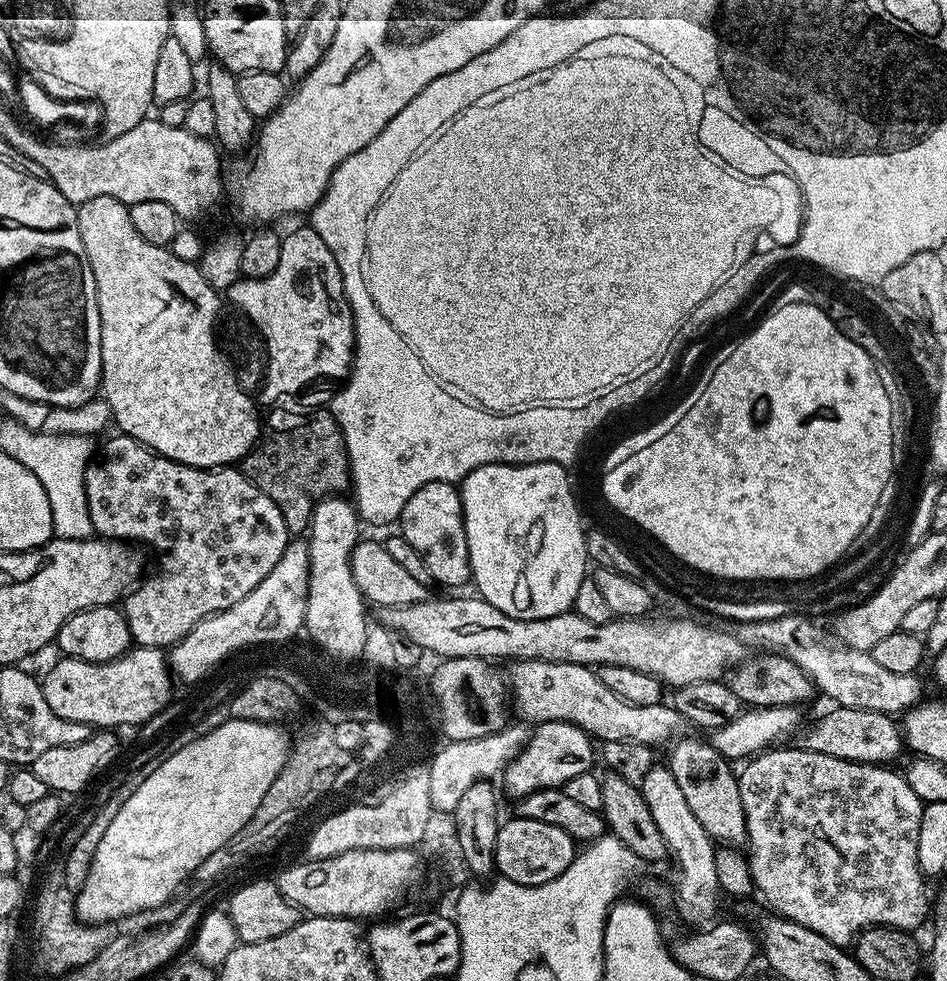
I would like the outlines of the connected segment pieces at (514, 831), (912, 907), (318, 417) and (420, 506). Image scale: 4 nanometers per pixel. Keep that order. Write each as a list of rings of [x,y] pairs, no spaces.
[[[513,815],[512,820],[506,819],[499,825],[497,830],[497,842],[494,846],[493,858],[495,860],[495,871],[503,879],[521,884],[522,886],[538,886],[542,882],[550,882],[570,866],[570,862],[576,857],[578,851],[577,841],[566,834],[566,830],[558,830],[558,826],[550,826],[550,822],[538,822],[534,818]]]
[[[773,746],[759,754],[753,755],[751,759],[743,765],[744,769],[739,769],[738,779],[740,781],[740,793],[742,794],[742,810],[746,814],[746,834],[748,839],[746,841],[746,859],[748,862],[748,869],[752,875],[752,883],[757,893],[761,892],[764,895],[764,900],[769,904],[769,909],[775,910],[779,915],[786,917],[788,920],[798,922],[802,926],[806,926],[810,930],[814,930],[818,934],[822,934],[822,938],[826,938],[830,942],[839,944],[841,946],[848,946],[855,941],[856,937],[864,931],[865,928],[875,928],[877,926],[882,928],[903,928],[905,930],[916,930],[916,927],[923,922],[928,916],[928,896],[924,893],[924,883],[926,877],[920,870],[920,863],[918,862],[918,834],[922,826],[922,814],[924,813],[925,801],[918,798],[918,794],[914,794],[914,790],[908,784],[907,775],[896,772],[891,772],[893,769],[888,766],[881,766],[878,764],[859,764],[858,762],[850,762],[842,758],[830,758],[830,754],[818,754],[811,752],[799,746],[793,748],[784,748],[788,746]]]
[[[276,406],[262,424],[262,435],[255,448],[244,455],[242,461],[242,471],[244,477],[282,514],[286,522],[289,533],[300,534],[312,523],[312,512],[321,500],[328,499],[329,496],[340,496],[344,491],[349,491],[352,483],[352,471],[348,465],[348,451],[342,430],[338,422],[333,418],[331,411],[327,407],[323,408],[286,408]]]
[[[430,482],[422,490],[414,490],[406,502],[398,521],[398,532],[418,550],[430,570],[433,581],[445,584],[448,590],[460,590],[472,578],[470,550],[466,546],[464,511],[460,501],[460,489],[456,484]]]

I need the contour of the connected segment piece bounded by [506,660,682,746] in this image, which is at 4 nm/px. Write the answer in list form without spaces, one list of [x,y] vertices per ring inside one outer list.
[[[517,660],[511,667],[513,668],[506,672],[510,696],[514,701],[515,711],[517,708],[525,716],[525,721],[570,722],[600,742],[631,740],[634,744],[649,746],[667,745],[682,727],[680,715],[667,703],[661,702],[654,706],[627,704],[625,700],[618,698],[618,694],[614,694],[614,690],[610,690],[610,686],[602,686],[599,675],[589,665]]]

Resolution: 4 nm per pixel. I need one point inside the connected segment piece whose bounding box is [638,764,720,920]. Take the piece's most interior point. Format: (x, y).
(695, 884)

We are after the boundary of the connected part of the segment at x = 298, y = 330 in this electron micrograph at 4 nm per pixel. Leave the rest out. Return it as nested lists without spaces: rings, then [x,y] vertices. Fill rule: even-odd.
[[[311,226],[296,228],[282,239],[282,255],[274,274],[257,280],[241,278],[226,289],[227,303],[248,308],[252,320],[268,332],[272,372],[268,375],[268,392],[264,392],[264,406],[272,406],[272,396],[292,392],[292,388],[300,388],[304,380],[312,380],[320,372],[336,376],[352,370],[352,353],[356,350],[354,318],[334,256],[327,239]]]

